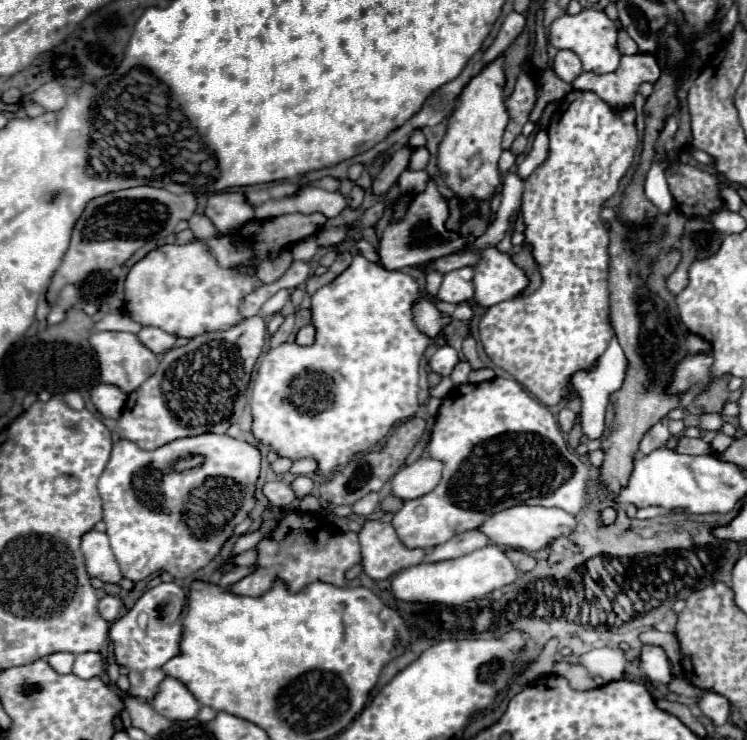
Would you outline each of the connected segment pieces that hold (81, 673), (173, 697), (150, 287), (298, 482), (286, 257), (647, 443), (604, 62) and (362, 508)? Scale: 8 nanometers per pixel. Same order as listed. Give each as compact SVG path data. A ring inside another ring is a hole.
M82 652L76 656L72 672L78 678L94 678L104 672L104 656L100 652Z
M170 676L160 682L156 696L152 696L148 704L168 720L192 720L200 710L198 700L188 692L188 688Z
M188 242L188 244L166 244L150 254L146 254L138 264L132 266L126 278L126 314L140 322L142 326L156 326L170 334L194 338L204 332L224 330L238 324L242 318L238 314L240 300L258 288L258 278L248 276L244 268L220 268L216 258L210 254L204 242Z
M298 476L298 478L292 482L292 490L294 490L296 496L300 496L300 498L304 498L306 494L310 494L310 492L312 492L312 486L314 486L314 482L312 482L308 476Z
M282 250L280 256L278 256L278 260L264 260L264 262L260 262L256 266L256 274L262 278L262 282L268 284L268 282L278 280L290 264L292 264L290 252L288 250Z
M660 420L658 424L654 424L642 438L640 442L640 454L648 456L648 452L656 450L656 448L664 448L668 444L670 432L668 432L668 422Z
M582 10L576 16L564 14L550 25L550 43L558 50L572 50L582 60L586 72L608 74L620 64L620 52L616 46L616 24L600 10Z
M372 492L372 494L368 494L368 496L360 498L360 500L356 500L356 504L352 504L352 512L358 514L358 516L368 516L368 514L372 514L374 508L378 506L378 500L380 500L378 494Z

